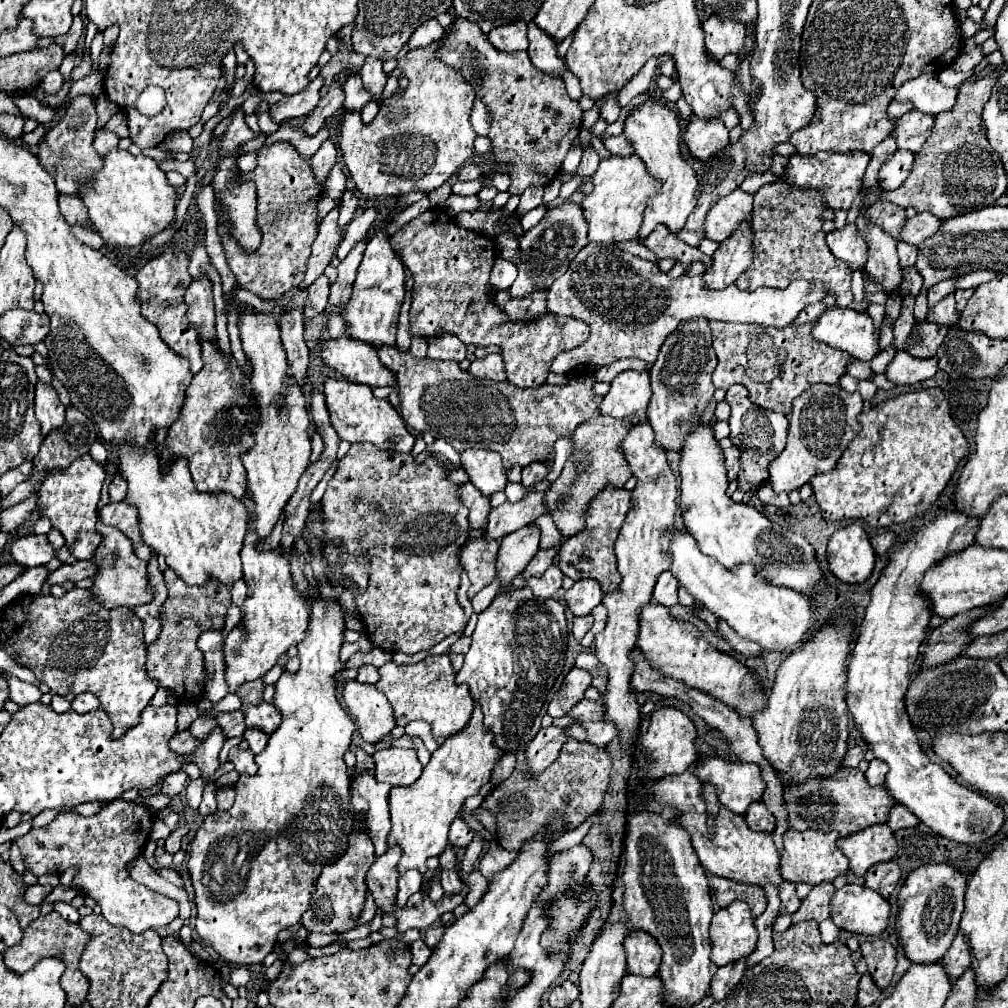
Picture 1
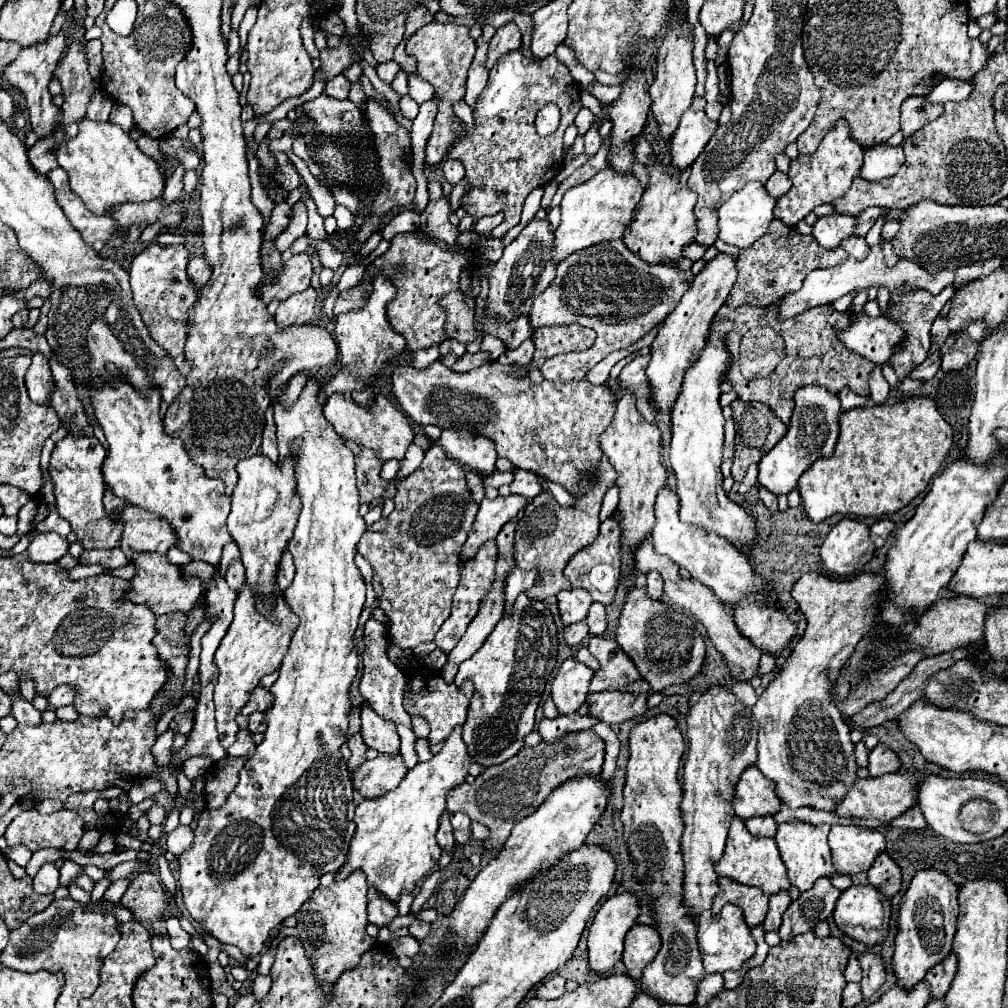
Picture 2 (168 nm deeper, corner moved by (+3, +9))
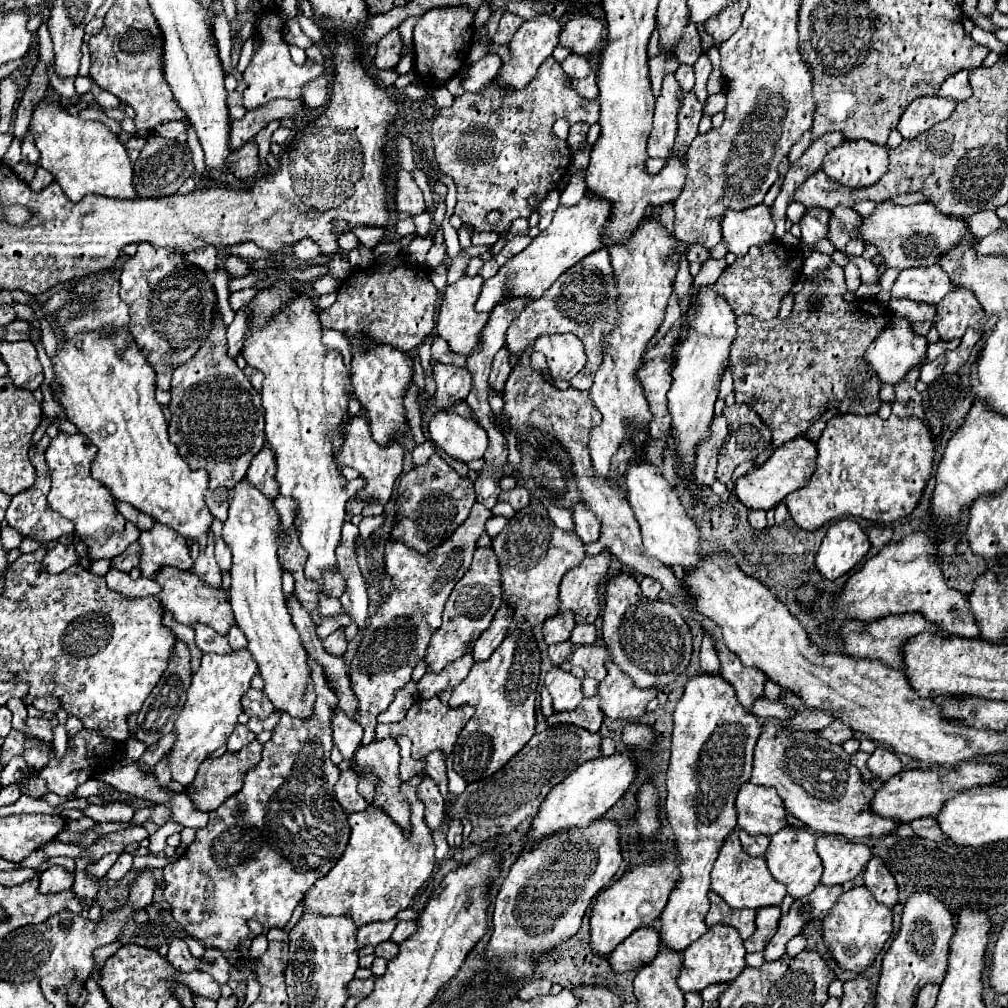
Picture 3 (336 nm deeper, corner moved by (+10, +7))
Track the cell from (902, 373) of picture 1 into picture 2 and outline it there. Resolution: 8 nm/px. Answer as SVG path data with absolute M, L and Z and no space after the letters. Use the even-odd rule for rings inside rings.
M935 351L923 363L919 363L917 367L913 367L913 371L909 373L909 377L911 379L919 379L919 381L927 381L927 379L931 379L937 373L939 365L941 365L941 353Z

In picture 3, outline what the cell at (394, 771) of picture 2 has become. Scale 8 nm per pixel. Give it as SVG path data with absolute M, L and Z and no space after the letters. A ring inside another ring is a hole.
M352 769L340 773L338 783L334 785L334 795L346 813L368 809L368 803L356 791L356 773L352 773Z

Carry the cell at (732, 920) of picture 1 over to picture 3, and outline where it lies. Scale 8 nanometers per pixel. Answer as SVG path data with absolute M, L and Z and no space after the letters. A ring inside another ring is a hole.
M716 925L708 929L708 933L700 937L700 941L692 943L684 951L684 963L682 963L680 977L676 979L676 985L682 989L682 993L690 993L690 991L702 991L714 983L732 983L746 967L744 955L746 955L746 949L736 929L728 925Z

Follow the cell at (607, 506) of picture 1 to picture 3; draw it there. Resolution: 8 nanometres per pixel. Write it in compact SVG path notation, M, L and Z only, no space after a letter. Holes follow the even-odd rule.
M610 553L586 557L576 569L570 569L560 583L558 611L572 611L576 623L594 623L600 611L598 587L610 567Z

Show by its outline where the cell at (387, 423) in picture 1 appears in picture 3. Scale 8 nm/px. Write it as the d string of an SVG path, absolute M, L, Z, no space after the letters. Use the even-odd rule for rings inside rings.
M352 417L348 419L346 427L344 427L344 445L338 453L338 467L352 467L360 473L360 477L364 479L364 487L356 493L356 497L362 503L372 503L378 501L380 505L386 505L392 497L394 491L394 483L398 479L398 475L402 473L402 459L404 459L404 449L398 443L392 443L388 447L380 447L376 445L376 441L372 441L368 423L364 417Z

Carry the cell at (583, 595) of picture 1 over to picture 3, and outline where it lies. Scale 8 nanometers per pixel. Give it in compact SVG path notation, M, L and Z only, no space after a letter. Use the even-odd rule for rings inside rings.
M558 613L556 617L548 619L548 621L542 625L544 643L546 643L546 645L556 645L556 643L568 641L574 625L576 625L576 623L572 621L572 613Z

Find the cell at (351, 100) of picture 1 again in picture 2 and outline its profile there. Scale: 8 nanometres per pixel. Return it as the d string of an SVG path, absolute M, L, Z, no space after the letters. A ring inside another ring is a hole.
M339 73L339 75L333 77L331 81L327 81L327 85L325 85L325 93L327 93L329 97L335 97L335 99L347 99L349 87L351 87L351 83L345 79L343 73Z

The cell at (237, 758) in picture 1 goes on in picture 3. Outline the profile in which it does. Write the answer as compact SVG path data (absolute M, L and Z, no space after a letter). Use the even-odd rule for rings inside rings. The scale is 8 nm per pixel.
M236 725L236 729L232 731L232 735L228 737L228 751L240 751L244 745L252 743L256 739L256 735L246 727L246 725Z

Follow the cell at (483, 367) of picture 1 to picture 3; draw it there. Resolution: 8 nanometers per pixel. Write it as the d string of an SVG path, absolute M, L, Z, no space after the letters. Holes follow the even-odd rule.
M436 363L432 367L432 375L436 381L436 393L432 395L432 399L438 409L448 409L464 401L472 389L472 377L468 369Z

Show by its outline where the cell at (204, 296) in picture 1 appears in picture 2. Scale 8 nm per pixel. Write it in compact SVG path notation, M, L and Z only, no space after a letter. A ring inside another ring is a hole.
M193 257L187 265L187 275L195 283L195 291L199 291L203 283L207 283L207 277L211 277L211 267L207 267L207 261L203 257Z

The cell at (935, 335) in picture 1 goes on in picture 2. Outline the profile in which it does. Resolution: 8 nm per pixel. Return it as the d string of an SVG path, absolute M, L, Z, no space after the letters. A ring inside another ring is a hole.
M937 317L935 323L933 323L933 329L931 329L931 351L937 351L943 341L947 339L949 335L949 327L947 327L947 319L945 317Z

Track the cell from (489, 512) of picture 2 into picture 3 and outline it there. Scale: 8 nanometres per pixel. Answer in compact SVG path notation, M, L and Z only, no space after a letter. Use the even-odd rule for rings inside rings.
M474 503L468 519L442 545L426 555L406 547L396 539L386 541L384 571L392 581L392 589L384 595L378 611L370 617L348 671L350 687L358 699L354 719L364 727L362 745L368 745L374 739L378 713L388 709L396 691L412 679L414 667L426 657L430 637L442 623L442 609L448 601L448 595L470 569L476 541L484 533L484 525L490 517L492 513L484 505Z

